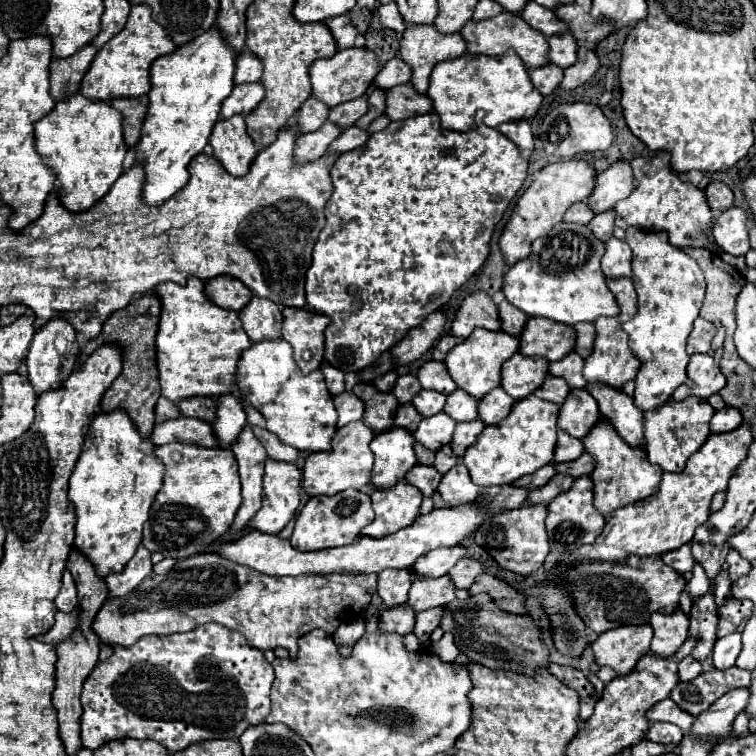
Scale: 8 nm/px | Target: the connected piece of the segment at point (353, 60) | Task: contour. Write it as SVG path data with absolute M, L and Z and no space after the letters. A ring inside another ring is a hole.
M350 47L346 51L336 51L336 55L326 59L316 59L310 67L310 79L312 79L312 95L324 101L328 107L334 107L338 103L356 99L368 91L372 85L376 73L380 71L378 57L368 47Z

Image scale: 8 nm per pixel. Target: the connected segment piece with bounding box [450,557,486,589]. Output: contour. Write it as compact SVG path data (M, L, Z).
M462 559L462 563L458 563L458 567L450 573L450 577L454 579L454 585L458 587L458 589L470 589L470 585L474 583L474 579L478 577L478 575L482 575L486 569L484 569L484 565L480 563L480 561L476 561L476 559Z

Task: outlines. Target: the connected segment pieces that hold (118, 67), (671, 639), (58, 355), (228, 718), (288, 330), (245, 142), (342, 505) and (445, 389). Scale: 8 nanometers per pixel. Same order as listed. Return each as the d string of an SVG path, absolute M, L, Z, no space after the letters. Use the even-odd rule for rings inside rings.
M132 5L126 27L114 35L94 57L88 73L82 79L80 93L88 99L112 99L112 97L140 97L150 91L150 63L176 49L166 29L152 19L148 5Z
M678 607L670 615L652 615L650 625L654 627L654 639L650 651L654 655L674 655L688 637L688 617Z
M54 317L50 319L46 325L40 327L40 331L36 331L30 349L28 349L28 357L26 357L26 365L28 365L28 379L32 383L32 387L36 389L36 393L40 395L42 391L60 387L62 379L76 367L76 353L78 353L78 341L76 341L76 331L70 325L68 319L64 317Z
M208 623L206 627L196 627L194 631L182 633L182 635L166 635L166 637L158 637L158 635L146 635L142 637L138 643L134 643L134 647L116 647L116 653L112 653L106 661L98 661L94 671L88 675L88 679L84 681L82 687L82 719L80 719L80 727L82 727L82 741L86 743L88 749L98 749L102 745L106 745L112 739L122 739L122 737L134 737L134 739L152 739L156 743L162 743L164 747L168 747L168 751L176 753L182 751L194 743L202 743L208 739L234 739L238 741L238 737L250 727L250 725L258 725L264 721L264 717L270 711L270 685L274 681L274 671L272 665L266 661L264 653L250 647L246 643L246 639L242 639L242 635L238 635L236 631L230 631L222 625L216 623Z
M305 308L282 309L282 337L294 349L294 359L304 373L318 371L324 361L324 329L330 319Z
M242 113L230 119L220 119L212 129L210 145L214 149L214 157L220 159L226 171L232 175L246 175L256 155L256 147L246 133Z
M346 489L334 497L316 495L316 497L310 497L310 501L300 511L290 543L298 551L320 551L328 547L350 545L354 539L360 537L360 531L368 523L372 523L372 519L374 519L374 509L372 509L370 497L364 491Z
M442 361L424 363L418 371L418 379L424 389L436 389L436 391L442 391L444 395L450 395L458 389L458 385L450 377L450 373Z

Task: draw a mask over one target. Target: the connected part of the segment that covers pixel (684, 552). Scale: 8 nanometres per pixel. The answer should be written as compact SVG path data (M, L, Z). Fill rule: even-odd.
M682 545L680 549L668 551L666 555L660 555L660 557L668 567L672 567L678 573L692 571L692 567L694 567L694 557L692 557L692 551L690 551L690 545Z

